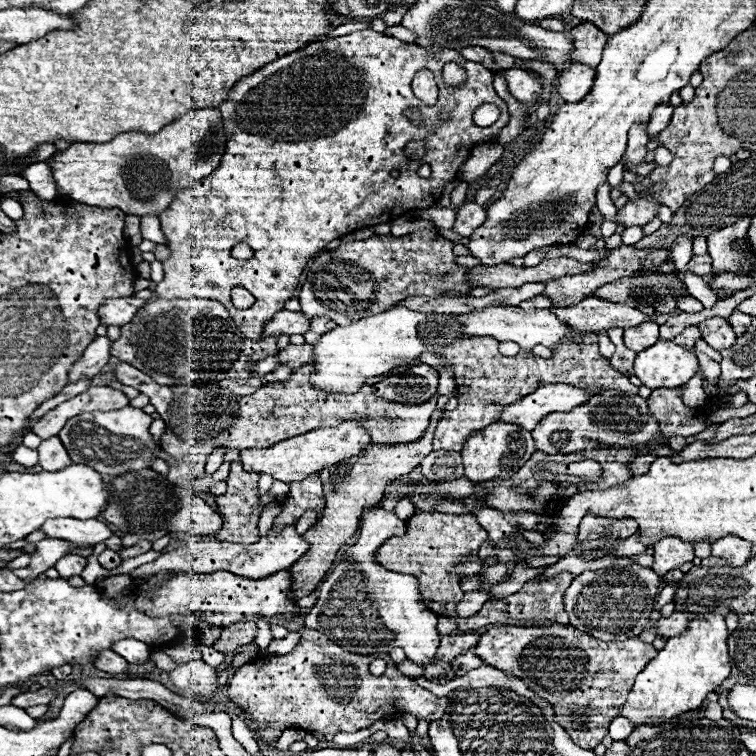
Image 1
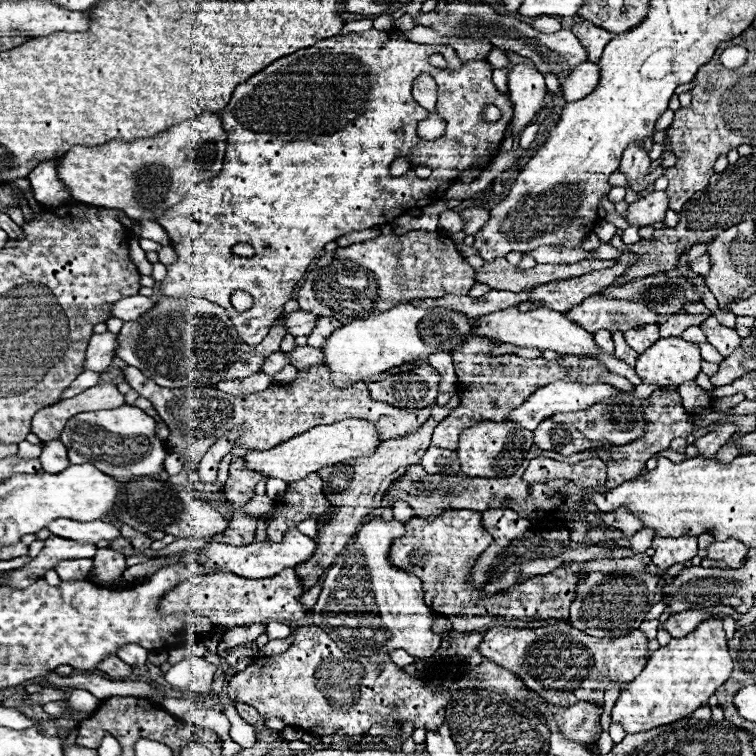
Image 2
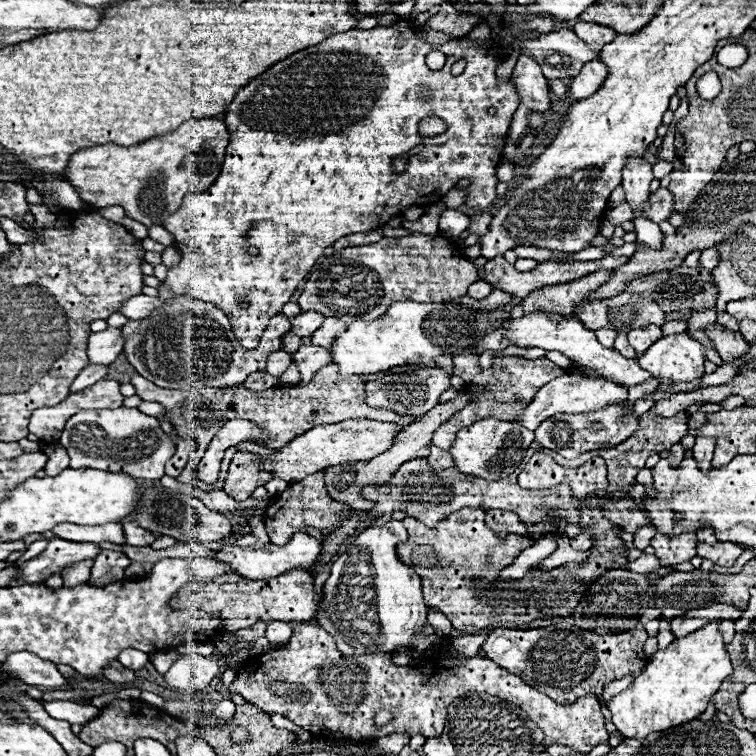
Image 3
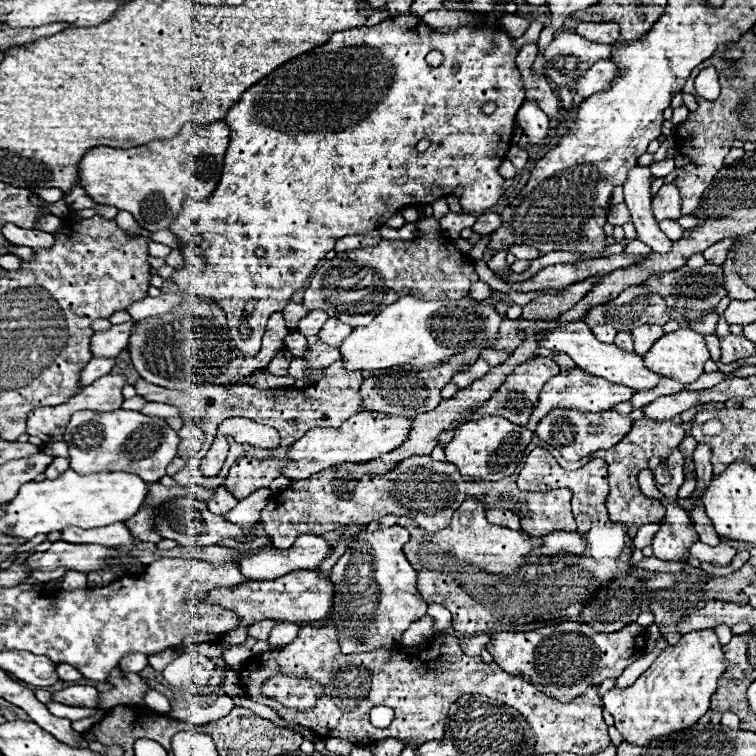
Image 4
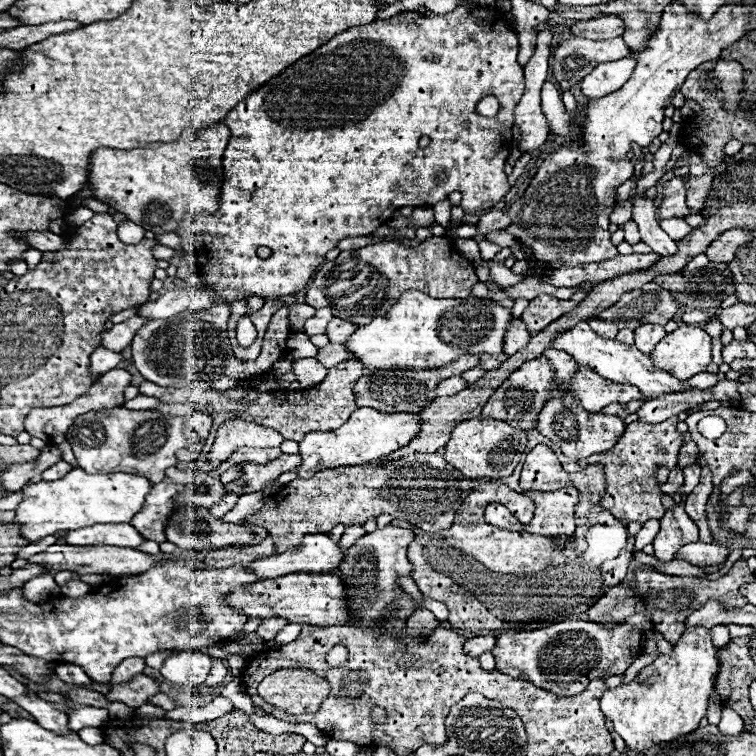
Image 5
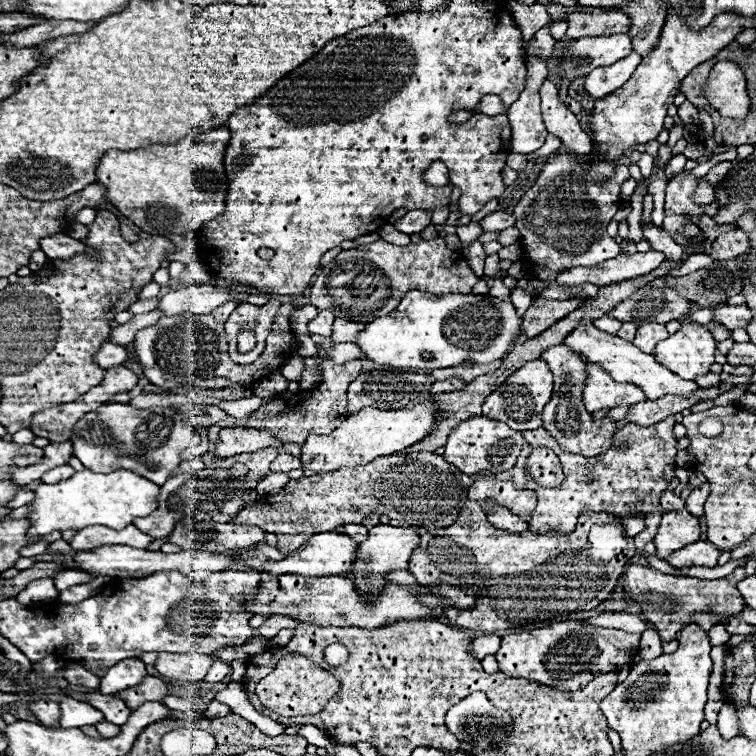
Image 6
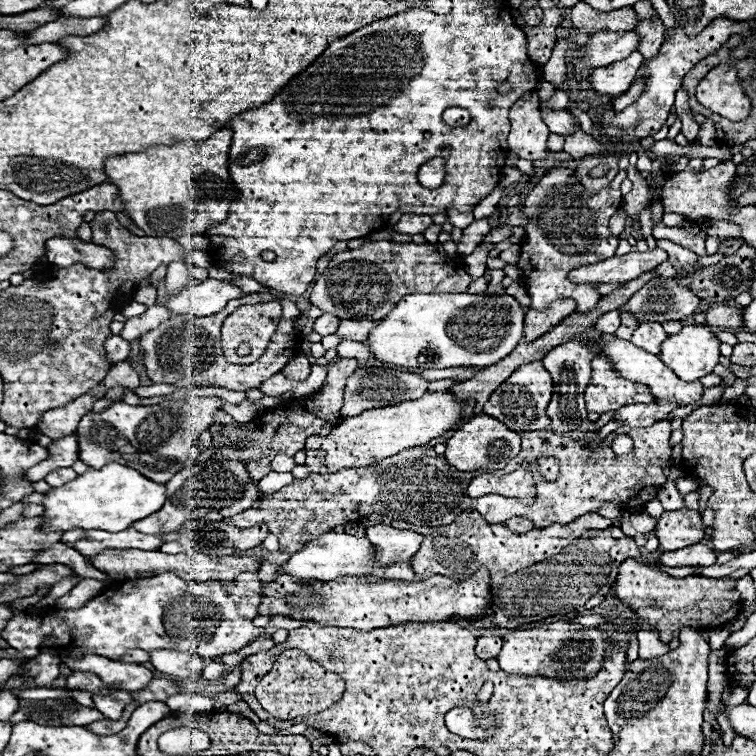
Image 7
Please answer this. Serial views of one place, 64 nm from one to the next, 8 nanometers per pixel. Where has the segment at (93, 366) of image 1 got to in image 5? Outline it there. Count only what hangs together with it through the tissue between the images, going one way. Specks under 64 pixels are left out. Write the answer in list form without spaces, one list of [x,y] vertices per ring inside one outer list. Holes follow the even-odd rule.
[[[134,316],[130,320],[122,322],[122,324],[114,324],[114,328],[110,328],[108,332],[102,334],[102,346],[108,348],[108,350],[114,350],[114,352],[124,350],[132,342],[134,332],[138,332],[148,320],[152,320],[152,318]]]

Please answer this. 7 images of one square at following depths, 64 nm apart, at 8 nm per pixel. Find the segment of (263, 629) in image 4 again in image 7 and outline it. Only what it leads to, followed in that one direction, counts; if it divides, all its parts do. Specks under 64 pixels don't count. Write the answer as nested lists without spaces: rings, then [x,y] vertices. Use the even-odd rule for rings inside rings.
[[[274,616],[274,618],[270,620],[270,624],[266,626],[266,632],[268,632],[268,634],[272,634],[272,630],[278,630],[278,628],[294,630],[294,628],[296,628],[296,624],[294,624],[294,620],[290,620],[290,618],[284,618],[284,616]]]

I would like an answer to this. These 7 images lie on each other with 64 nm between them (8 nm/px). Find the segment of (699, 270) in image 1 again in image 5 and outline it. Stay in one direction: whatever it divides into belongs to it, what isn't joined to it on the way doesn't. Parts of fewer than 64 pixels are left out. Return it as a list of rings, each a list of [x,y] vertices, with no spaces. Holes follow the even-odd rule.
[[[728,230],[726,234],[720,234],[706,250],[706,256],[712,260],[712,262],[730,262],[732,256],[744,248],[744,244],[748,240],[752,240],[754,236],[750,232],[744,232],[744,230]]]

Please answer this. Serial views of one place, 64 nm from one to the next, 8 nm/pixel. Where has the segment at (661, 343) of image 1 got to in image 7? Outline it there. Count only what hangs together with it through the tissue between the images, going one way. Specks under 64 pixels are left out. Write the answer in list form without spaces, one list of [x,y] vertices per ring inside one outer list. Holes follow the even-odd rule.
[[[684,326],[678,334],[668,336],[662,344],[662,352],[658,354],[658,358],[674,370],[674,374],[686,382],[696,382],[702,376],[710,374],[712,368],[718,364],[720,358],[720,340],[716,338],[716,334],[712,330],[708,330],[708,326]]]

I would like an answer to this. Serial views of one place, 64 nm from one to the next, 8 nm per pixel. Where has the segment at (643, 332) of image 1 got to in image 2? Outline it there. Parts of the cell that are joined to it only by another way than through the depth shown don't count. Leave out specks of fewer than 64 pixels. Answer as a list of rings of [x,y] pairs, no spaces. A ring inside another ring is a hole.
[[[642,324],[638,328],[632,328],[628,332],[624,332],[626,342],[630,348],[634,348],[638,354],[644,352],[644,348],[650,348],[658,338],[658,324]]]

